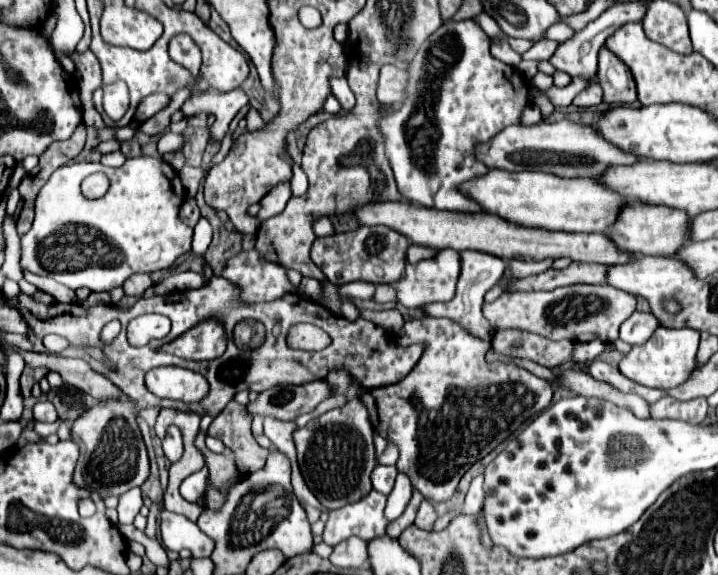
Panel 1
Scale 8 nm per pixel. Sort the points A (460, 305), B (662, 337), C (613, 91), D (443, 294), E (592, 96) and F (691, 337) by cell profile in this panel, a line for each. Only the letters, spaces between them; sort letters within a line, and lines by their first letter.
A
B F
C
D
E

